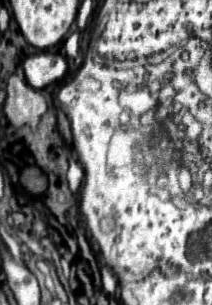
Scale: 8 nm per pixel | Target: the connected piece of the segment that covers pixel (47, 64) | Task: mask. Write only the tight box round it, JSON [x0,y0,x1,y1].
[22,52,66,88]

